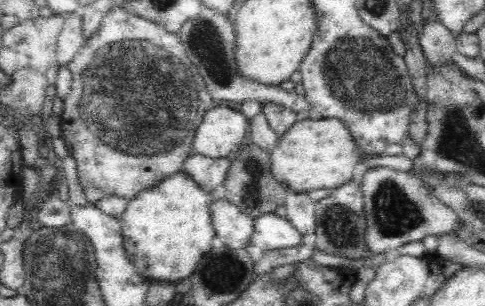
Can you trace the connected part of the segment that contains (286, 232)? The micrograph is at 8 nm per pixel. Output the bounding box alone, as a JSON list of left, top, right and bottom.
[248,212,304,251]

